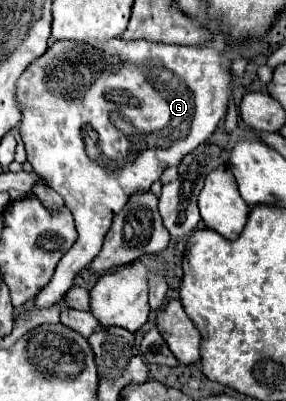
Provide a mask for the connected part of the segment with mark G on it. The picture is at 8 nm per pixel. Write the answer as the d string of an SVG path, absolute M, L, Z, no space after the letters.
M111 39L107 43L83 43L83 41L55 41L45 55L41 55L37 61L33 61L25 73L21 75L21 79L17 81L17 97L23 109L23 119L19 123L19 131L21 131L21 141L25 143L25 151L27 151L27 161L33 165L33 171L37 175L41 175L49 187L53 187L67 203L67 209L73 213L75 219L75 229L79 233L75 245L61 257L53 279L39 291L39 295L35 297L35 307L37 309L49 309L55 303L59 303L65 293L73 287L73 281L77 277L77 273L89 265L95 255L101 251L103 239L111 227L113 217L123 209L123 205L127 203L129 195L133 195L133 191L147 191L163 173L165 167L171 165L179 165L181 159L191 153L199 143L207 141L211 137L211 133L217 129L219 121L227 115L227 105L233 97L233 73L229 69L229 65L221 63L221 53L213 47L187 47L187 45L165 45L165 43L153 43L153 41L121 41L121 39Z

